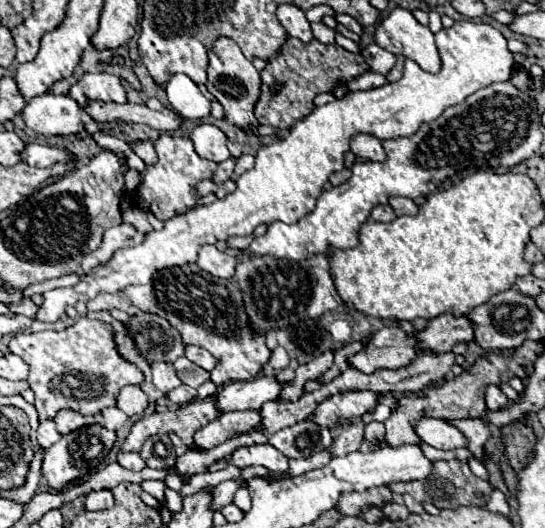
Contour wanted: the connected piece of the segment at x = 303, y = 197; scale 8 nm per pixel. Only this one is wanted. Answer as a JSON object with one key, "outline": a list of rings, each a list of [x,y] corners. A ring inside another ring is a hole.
{"outline":[[[455,21],[453,27],[435,33],[435,39],[441,41],[443,65],[439,73],[431,75],[421,71],[417,63],[407,61],[399,81],[385,83],[377,89],[351,91],[341,99],[315,107],[315,111],[307,115],[307,119],[301,119],[285,139],[259,149],[255,167],[237,179],[235,193],[165,221],[161,231],[149,233],[137,247],[117,251],[107,263],[97,265],[91,273],[83,275],[77,285],[43,293],[43,303],[37,307],[35,319],[55,323],[65,313],[67,305],[89,301],[101,291],[115,293],[127,285],[149,283],[155,271],[167,267],[195,263],[197,251],[205,243],[213,245],[215,241],[225,241],[231,235],[251,235],[261,223],[297,223],[315,209],[315,201],[323,193],[323,185],[329,175],[345,167],[343,155],[349,151],[349,139],[353,135],[369,133],[377,139],[411,135],[419,125],[437,119],[447,107],[465,101],[479,89],[511,79],[515,63],[507,49],[507,39],[493,25]]]}

